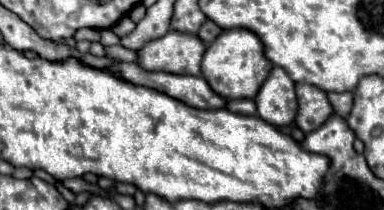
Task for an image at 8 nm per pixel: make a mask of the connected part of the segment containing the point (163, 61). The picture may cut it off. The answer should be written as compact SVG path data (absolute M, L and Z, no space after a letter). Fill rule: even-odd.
M168 31L164 37L146 41L138 51L136 63L146 71L166 71L176 75L200 75L200 61L206 51L206 45L196 35L186 35L178 31Z

